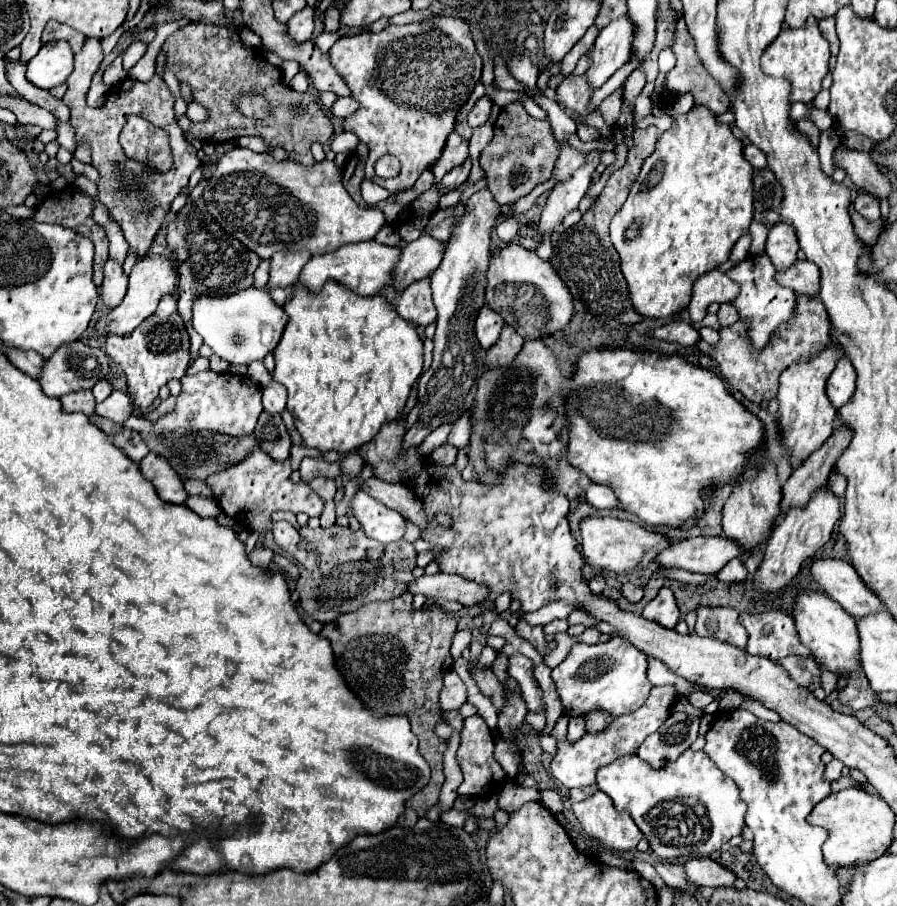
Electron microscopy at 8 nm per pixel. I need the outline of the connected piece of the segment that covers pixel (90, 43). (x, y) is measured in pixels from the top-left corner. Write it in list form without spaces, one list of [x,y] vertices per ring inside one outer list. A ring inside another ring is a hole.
[[[87,38],[83,50],[75,56],[75,70],[67,80],[67,92],[65,92],[65,104],[71,110],[71,124],[75,128],[77,142],[87,140],[91,144],[93,160],[91,164],[99,170],[101,178],[97,182],[99,186],[99,200],[107,206],[111,218],[121,226],[125,240],[135,250],[135,254],[141,258],[145,256],[147,248],[151,246],[155,234],[159,232],[159,226],[163,218],[167,216],[173,198],[179,194],[179,190],[189,182],[189,176],[199,168],[201,160],[197,158],[197,150],[185,142],[183,130],[179,128],[173,112],[173,96],[167,88],[167,84],[153,76],[149,82],[139,80],[123,80],[123,84],[115,86],[101,108],[89,108],[86,103],[86,94],[90,88],[92,78],[102,61],[102,48],[99,40]],[[137,114],[155,124],[157,128],[163,128],[171,138],[171,150],[173,150],[173,170],[165,174],[145,174],[145,170],[131,170],[131,160],[127,160],[121,144],[119,134],[121,128],[127,122],[127,116]]]

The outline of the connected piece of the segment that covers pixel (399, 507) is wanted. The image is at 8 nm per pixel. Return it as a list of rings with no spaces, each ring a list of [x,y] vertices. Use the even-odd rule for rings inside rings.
[[[369,478],[359,488],[363,492],[367,492],[369,496],[373,496],[375,500],[383,502],[385,506],[407,516],[419,528],[425,528],[427,522],[425,522],[425,516],[421,512],[421,502],[403,484],[389,484],[389,482],[383,482],[379,478]]]

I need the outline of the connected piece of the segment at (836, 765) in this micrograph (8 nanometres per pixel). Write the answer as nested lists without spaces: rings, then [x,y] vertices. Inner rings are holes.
[[[834,758],[825,766],[825,779],[829,782],[838,779],[841,776],[843,767],[844,764],[840,760]]]

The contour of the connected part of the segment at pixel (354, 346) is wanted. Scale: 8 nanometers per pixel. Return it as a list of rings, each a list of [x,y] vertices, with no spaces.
[[[329,280],[321,292],[297,288],[283,308],[289,322],[273,352],[273,380],[287,388],[287,410],[295,418],[295,428],[299,430],[303,444],[321,452],[335,450],[345,454],[357,450],[379,432],[383,422],[391,422],[403,412],[411,386],[423,370],[423,340],[411,322],[397,316],[393,304],[383,298],[353,296],[349,288],[333,284],[333,280]]]

